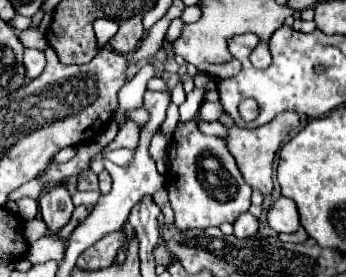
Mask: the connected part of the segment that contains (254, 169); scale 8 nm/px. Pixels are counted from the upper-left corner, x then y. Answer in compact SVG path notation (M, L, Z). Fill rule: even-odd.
M286 111L286 113L280 113L280 115L278 115L274 121L270 121L268 125L262 125L262 127L258 127L258 129L242 129L242 127L238 127L238 125L230 119L230 115L222 115L220 121L222 121L224 125L228 125L228 129L230 129L230 135L228 135L226 143L228 143L230 153L232 153L234 159L236 159L238 169L242 171L242 175L244 175L244 179L246 179L246 183L248 183L252 189L262 191L264 195L272 193L272 163L274 163L274 155L276 155L276 151L280 149L280 145L290 137L292 129L298 127L300 115L294 113L294 111Z

